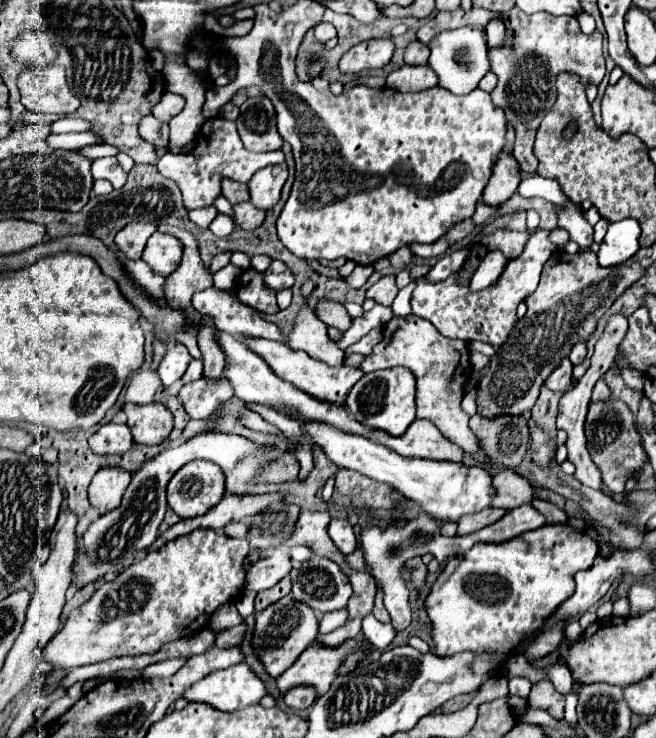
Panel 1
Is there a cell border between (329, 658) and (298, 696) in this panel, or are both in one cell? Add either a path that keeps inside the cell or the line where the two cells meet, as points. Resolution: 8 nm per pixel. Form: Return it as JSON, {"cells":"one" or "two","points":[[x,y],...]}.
{"cells":"two","points":[[285,695],[287,694],[287,691],[290,691],[291,689],[293,689],[293,687],[309,686],[313,687],[313,689],[316,691],[316,698]]}

